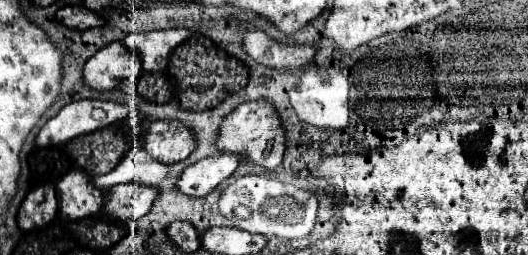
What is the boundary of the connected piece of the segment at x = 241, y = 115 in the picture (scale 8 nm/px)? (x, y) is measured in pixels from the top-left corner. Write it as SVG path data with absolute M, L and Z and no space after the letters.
M249 101L239 105L231 115L227 115L221 121L213 147L217 153L239 155L247 163L261 165L263 169L275 169L283 159L283 149L285 149L283 143L285 143L283 129L279 127L279 119L273 105L265 101Z

